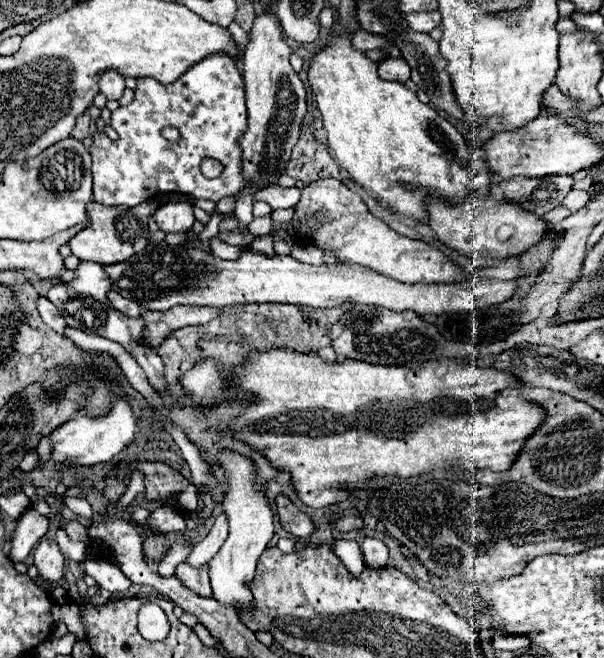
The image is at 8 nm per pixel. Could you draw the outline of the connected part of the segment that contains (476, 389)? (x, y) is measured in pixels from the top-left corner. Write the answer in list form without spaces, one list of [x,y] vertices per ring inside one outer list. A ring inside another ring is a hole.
[[[272,349],[270,353],[252,353],[250,361],[244,365],[244,367],[238,367],[232,377],[226,377],[224,371],[220,371],[216,367],[214,361],[206,359],[206,361],[200,361],[194,369],[190,369],[186,375],[182,375],[182,385],[188,389],[188,395],[192,397],[192,401],[196,403],[214,403],[214,401],[220,401],[220,399],[234,399],[238,393],[236,393],[236,385],[242,387],[244,391],[248,391],[250,395],[256,395],[254,399],[254,405],[242,413],[234,423],[232,427],[238,431],[238,435],[254,449],[262,451],[270,461],[272,465],[276,465],[278,469],[282,471],[290,471],[292,473],[292,483],[300,495],[300,499],[318,509],[318,507],[326,507],[326,505],[332,505],[336,501],[344,501],[348,497],[350,491],[354,491],[356,487],[360,487],[362,481],[374,477],[374,475],[398,475],[398,477],[414,477],[414,475],[422,475],[422,473],[428,473],[428,471],[434,471],[434,469],[442,469],[442,467],[452,467],[452,465],[462,465],[466,469],[490,469],[490,471],[506,471],[510,469],[510,465],[516,461],[516,455],[518,451],[522,449],[526,437],[530,437],[540,421],[544,419],[544,411],[534,405],[534,403],[528,403],[526,399],[518,397],[518,381],[516,377],[510,377],[506,373],[500,373],[492,367],[474,367],[474,365],[468,365],[468,363],[462,363],[462,361],[456,361],[456,359],[440,359],[440,361],[428,361],[424,365],[416,365],[416,367],[408,367],[408,365],[390,365],[390,367],[384,367],[384,365],[370,365],[370,363],[362,363],[362,361],[342,361],[342,363],[324,363],[318,355],[314,353],[308,353],[308,355],[302,355],[302,353],[296,353],[296,351],[290,351],[290,349]]]

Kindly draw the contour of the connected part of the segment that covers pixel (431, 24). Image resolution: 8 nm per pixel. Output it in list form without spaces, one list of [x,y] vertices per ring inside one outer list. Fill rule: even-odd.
[[[414,11],[406,15],[406,23],[410,29],[418,33],[430,33],[434,27],[440,25],[440,13],[438,11]]]

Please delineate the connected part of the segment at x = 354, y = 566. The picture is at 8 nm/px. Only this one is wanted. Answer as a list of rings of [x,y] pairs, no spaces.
[[[336,541],[332,545],[334,553],[340,557],[340,561],[346,565],[346,569],[350,571],[350,575],[360,577],[360,573],[364,571],[364,555],[360,551],[360,545],[356,541]]]

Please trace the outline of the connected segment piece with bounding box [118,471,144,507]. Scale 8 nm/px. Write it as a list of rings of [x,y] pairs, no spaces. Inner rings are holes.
[[[132,471],[132,479],[130,479],[130,485],[126,489],[126,493],[118,499],[118,505],[122,507],[128,507],[138,493],[144,491],[144,473],[142,471]]]

